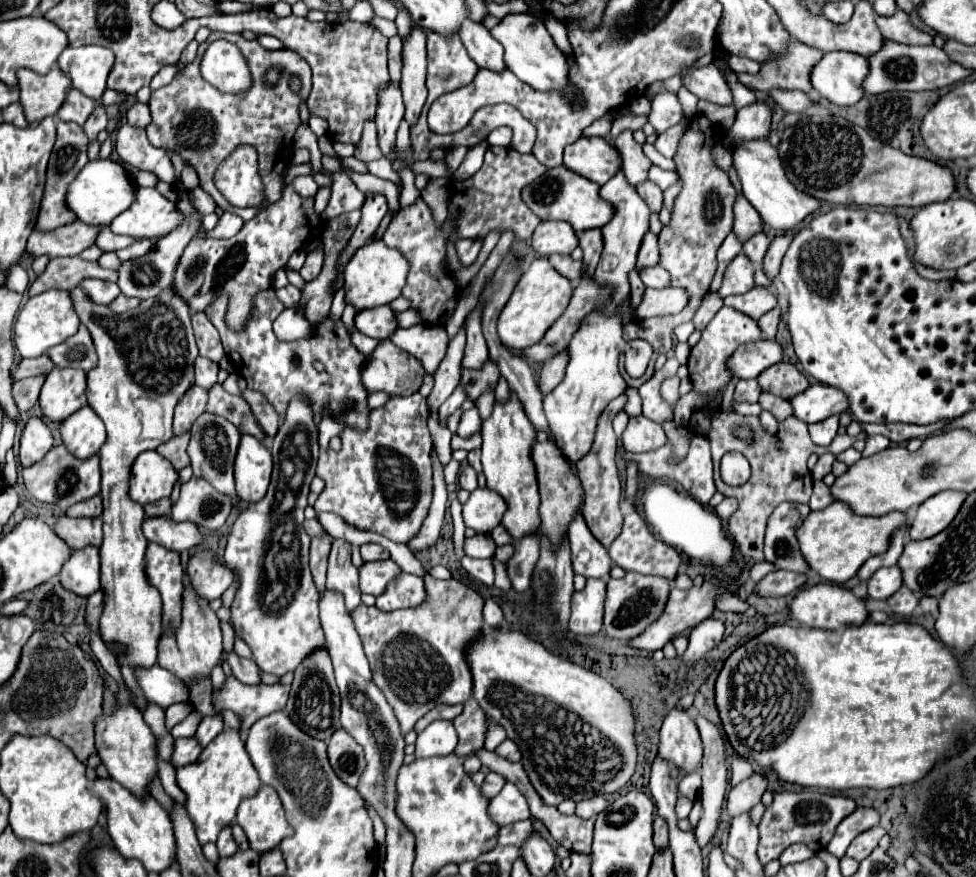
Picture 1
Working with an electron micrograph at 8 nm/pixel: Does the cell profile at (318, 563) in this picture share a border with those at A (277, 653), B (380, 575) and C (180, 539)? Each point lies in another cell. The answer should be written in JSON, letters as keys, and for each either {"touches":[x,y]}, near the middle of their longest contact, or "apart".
{"A":{"touches":[310,568]},"B":"apart","C":"apart"}

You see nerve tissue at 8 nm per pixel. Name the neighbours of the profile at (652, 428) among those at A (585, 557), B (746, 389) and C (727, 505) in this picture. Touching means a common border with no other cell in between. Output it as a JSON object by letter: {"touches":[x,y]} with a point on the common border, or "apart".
{"A":"apart","B":"apart","C":"apart"}

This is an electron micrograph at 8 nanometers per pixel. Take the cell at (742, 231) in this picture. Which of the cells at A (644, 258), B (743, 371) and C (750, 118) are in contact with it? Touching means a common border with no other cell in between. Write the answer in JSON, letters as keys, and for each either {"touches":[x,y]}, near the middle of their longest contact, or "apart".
{"A":"apart","B":"apart","C":"apart"}

